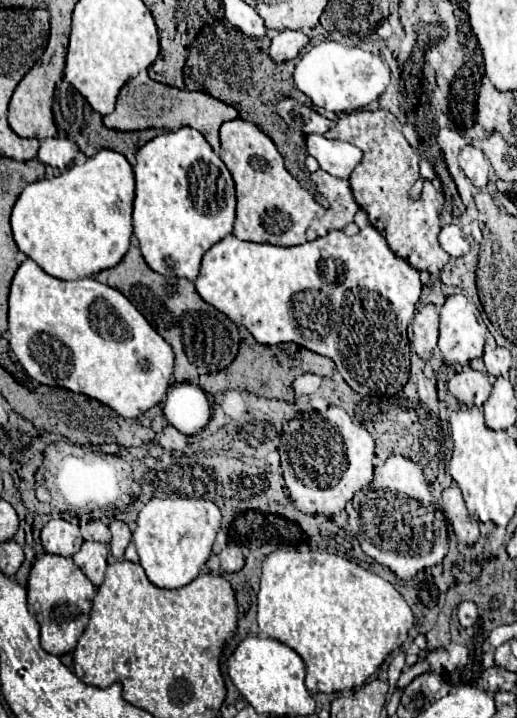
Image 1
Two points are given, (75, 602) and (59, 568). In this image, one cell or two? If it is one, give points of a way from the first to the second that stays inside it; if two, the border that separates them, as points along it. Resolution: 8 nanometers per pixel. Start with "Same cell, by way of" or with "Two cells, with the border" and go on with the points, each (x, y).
Same cell, by way of (64, 586)

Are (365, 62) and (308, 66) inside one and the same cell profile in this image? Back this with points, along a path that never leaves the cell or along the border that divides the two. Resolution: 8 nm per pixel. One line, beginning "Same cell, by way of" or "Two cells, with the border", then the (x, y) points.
Same cell, by way of (338, 58)

